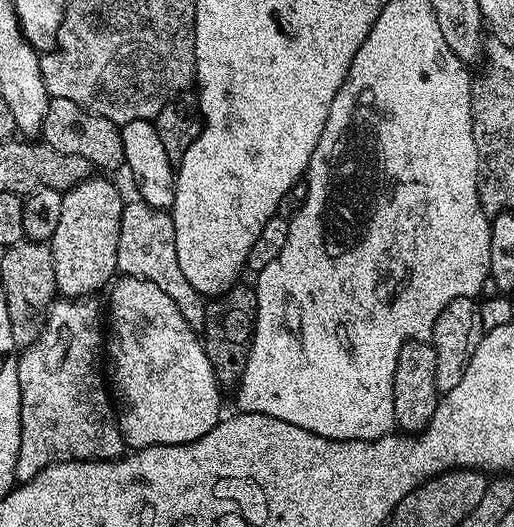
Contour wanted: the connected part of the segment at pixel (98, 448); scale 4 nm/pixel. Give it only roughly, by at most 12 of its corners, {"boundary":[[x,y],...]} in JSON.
{"boundary":[[91,296],[18,353],[16,481],[118,460]]}

